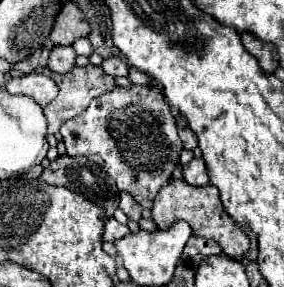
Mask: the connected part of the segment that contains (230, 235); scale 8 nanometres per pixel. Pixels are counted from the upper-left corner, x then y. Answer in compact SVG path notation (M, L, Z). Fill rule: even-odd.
M176 180L176 182L168 182L160 192L158 196L154 198L154 208L152 208L152 220L158 224L160 230L166 230L170 228L176 220L186 220L192 228L192 232L196 236L202 236L202 238L210 238L214 242L220 244L222 252L230 258L242 258L248 248L250 248L250 242L248 242L248 236L240 230L240 226L226 214L222 202L220 202L220 194L218 190L208 184L208 186L202 186L202 188L196 188L196 186L190 186L190 184L184 184L184 180Z

